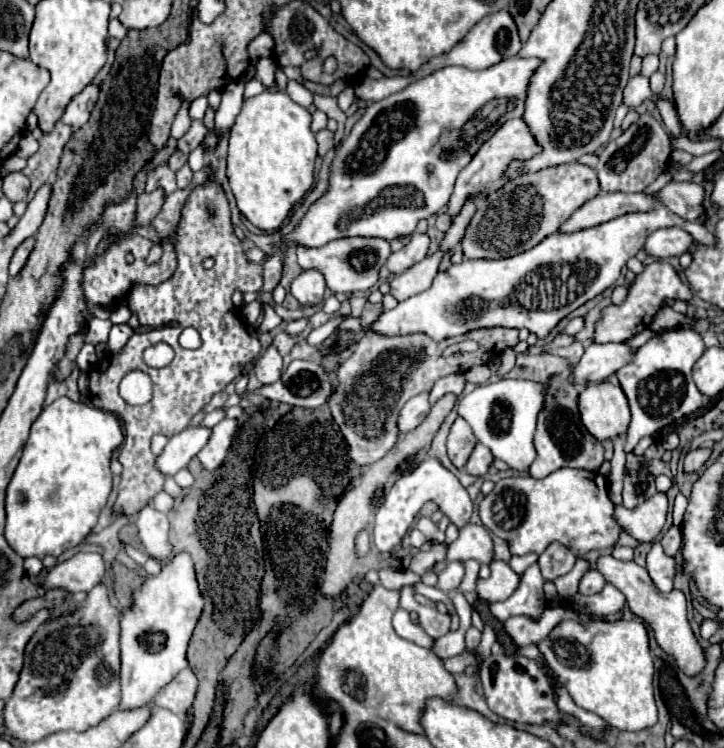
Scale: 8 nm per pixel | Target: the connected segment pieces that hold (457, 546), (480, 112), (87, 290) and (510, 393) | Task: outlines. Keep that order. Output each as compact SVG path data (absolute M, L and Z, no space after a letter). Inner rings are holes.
M466 524L458 532L460 532L458 540L452 542L448 548L450 560L474 558L480 564L490 564L494 560L494 542L484 526Z
M520 56L506 58L484 70L444 66L420 78L420 82L412 82L404 90L370 104L332 162L326 194L310 206L310 212L302 218L300 226L284 240L288 244L322 246L344 236L376 236L392 240L398 234L412 234L420 218L428 218L448 204L458 172L470 162L476 150L506 120L522 118L528 82L536 72L536 66L540 66L540 58Z
M108 236L94 254L94 258L96 258L94 266L84 270L84 294L86 294L88 302L114 304L128 292L128 288L132 284L140 284L140 282L142 284L160 284L166 278L170 278L172 272L176 270L176 254L174 254L172 246L164 244L162 258L156 264L148 266L144 260L152 246L154 246L154 242L148 238L142 238L142 236L126 236L126 238L122 238L122 242L116 242L116 244L114 244L114 236ZM106 246L110 246L110 250L106 250ZM126 254L132 254L134 262L126 262Z
M502 378L492 384L478 386L470 394L464 394L458 402L458 414L470 424L478 442L488 446L494 458L504 460L512 470L524 472L530 468L536 450L532 444L536 416L544 404L544 386L536 386L528 380Z

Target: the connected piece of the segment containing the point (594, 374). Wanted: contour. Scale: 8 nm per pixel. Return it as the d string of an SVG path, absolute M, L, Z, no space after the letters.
M592 342L580 364L576 366L572 380L574 384L586 384L588 382L602 382L608 376L616 374L616 370L620 370L620 366L626 366L632 358L634 358L632 346L628 346L626 342L608 342L608 344L596 344Z

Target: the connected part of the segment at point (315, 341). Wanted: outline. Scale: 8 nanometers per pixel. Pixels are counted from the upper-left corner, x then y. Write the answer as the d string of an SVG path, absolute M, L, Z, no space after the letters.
M334 318L334 320L330 320L328 324L324 324L324 326L320 326L320 328L314 328L308 336L306 336L306 342L308 342L308 346L318 346L318 344L322 344L334 330L336 330L336 326L342 322L342 318Z

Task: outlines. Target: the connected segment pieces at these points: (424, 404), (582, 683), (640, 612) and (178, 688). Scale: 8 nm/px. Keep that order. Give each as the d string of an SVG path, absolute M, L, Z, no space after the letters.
M426 392L410 398L398 416L398 436L402 438L406 432L416 428L428 416L428 412L430 412L430 402Z
M566 620L538 644L548 666L568 688L572 700L580 708L598 714L616 730L638 732L654 726L658 708L654 702L654 668L644 622L592 620L586 624Z
M602 556L602 558L598 558L596 568L604 574L606 582L614 584L626 596L626 600L630 604L630 610L638 618L646 620L646 624L652 626L658 646L676 660L678 668L686 676L694 678L696 674L700 674L704 670L706 652L704 652L704 648L700 646L698 638L694 636L694 632L690 628L690 622L688 622L688 616L686 616L686 596L680 590L672 590L668 594L660 592L656 588L656 584L650 580L648 570L638 566L636 562L620 562L620 560L612 558L612 556Z
M186 668L154 696L154 704L168 708L176 714L188 714L196 698L196 690L198 690L198 678L190 668Z

